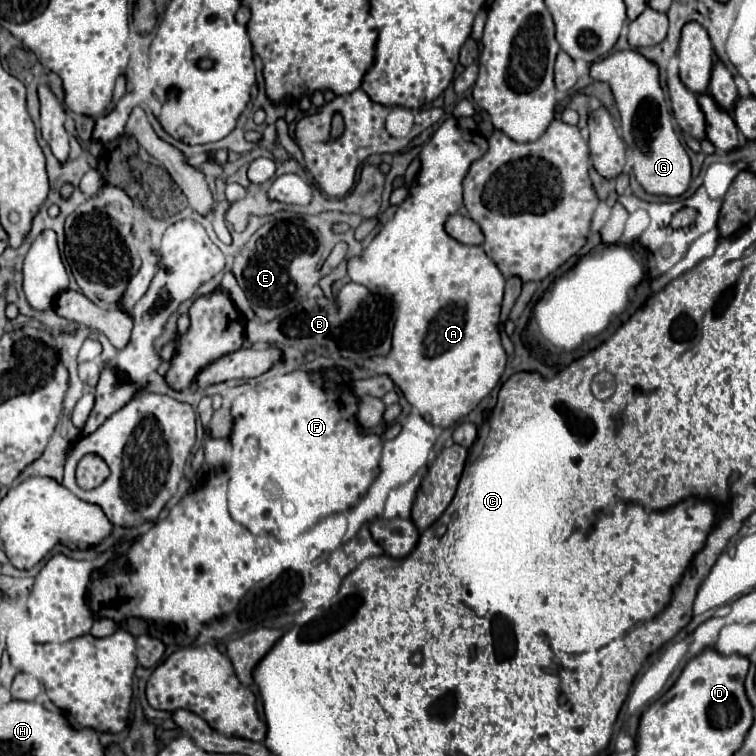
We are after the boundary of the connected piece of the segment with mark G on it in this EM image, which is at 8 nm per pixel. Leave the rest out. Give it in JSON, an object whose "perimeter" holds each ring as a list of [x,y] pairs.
{"perimeter":[[[623,50],[591,64],[589,74],[593,80],[611,84],[621,114],[623,140],[633,150],[633,160],[635,160],[633,168],[639,184],[649,194],[659,194],[659,196],[683,194],[691,182],[691,164],[671,124],[671,112],[665,102],[665,94],[659,86],[657,66],[635,50]]]}

